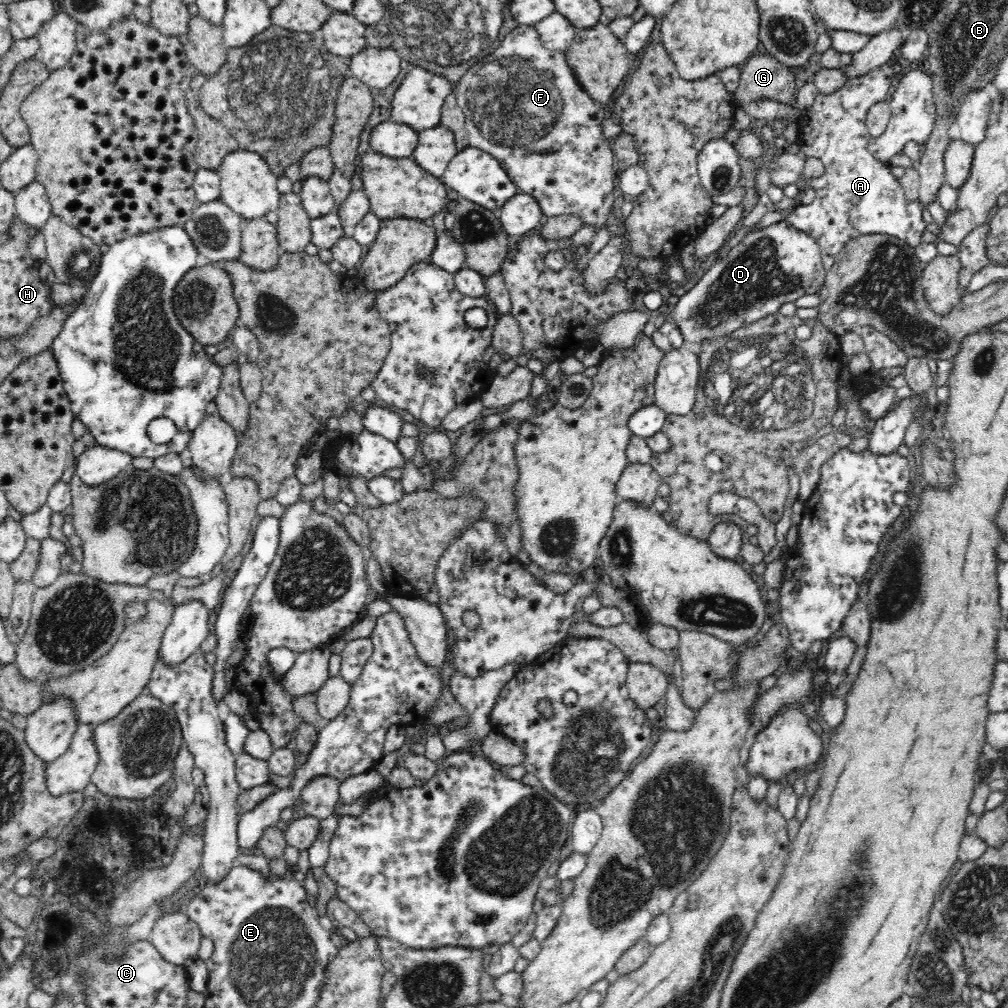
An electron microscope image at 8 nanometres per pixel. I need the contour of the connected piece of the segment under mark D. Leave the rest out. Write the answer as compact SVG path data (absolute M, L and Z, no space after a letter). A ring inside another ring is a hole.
M783 221L749 230L724 259L714 264L692 290L679 298L672 308L671 316L678 323L684 339L697 344L697 353L700 352L699 344L706 339L727 335L737 328L753 323L763 315L776 313L784 302L794 303L804 294L816 294L826 271L822 266L822 252L818 243L808 233L792 227L792 224Z

